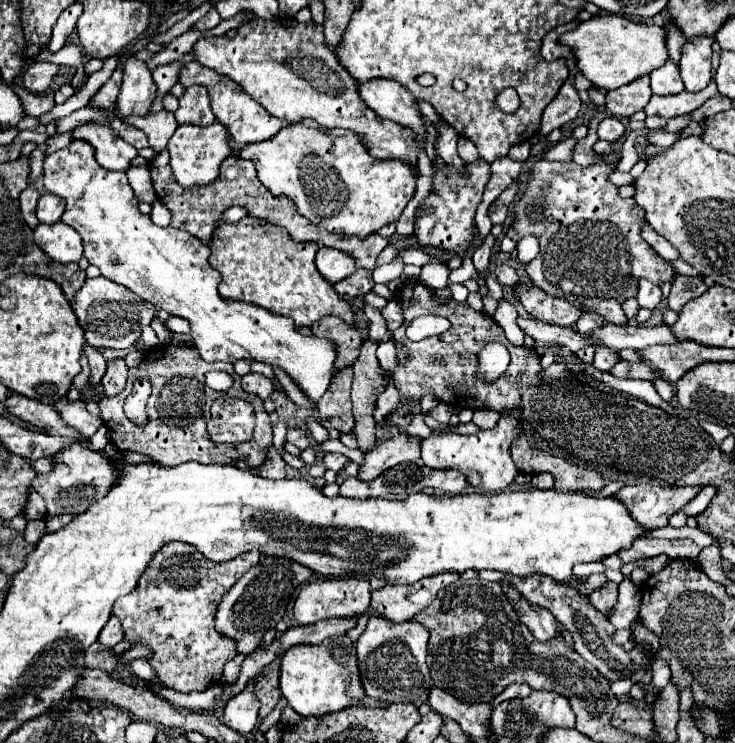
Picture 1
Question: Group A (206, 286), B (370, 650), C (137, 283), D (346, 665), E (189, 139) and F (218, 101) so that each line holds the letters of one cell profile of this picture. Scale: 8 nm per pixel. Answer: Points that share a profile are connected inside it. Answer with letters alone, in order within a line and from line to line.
A C
B
D
E
F

